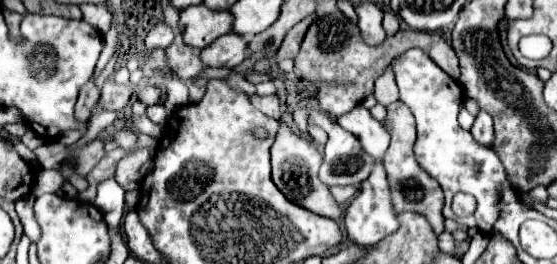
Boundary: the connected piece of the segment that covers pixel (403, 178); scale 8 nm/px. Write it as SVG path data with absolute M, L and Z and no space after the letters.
M393 102L387 106L387 118L383 122L383 126L387 130L391 130L391 146L385 152L385 170L387 170L387 180L393 192L393 206L397 208L397 212L419 212L423 214L429 224L433 226L435 234L443 232L443 192L441 186L437 184L437 180L433 180L415 160L413 156L413 144L415 144L415 118L411 114L411 110L403 104L403 102Z

